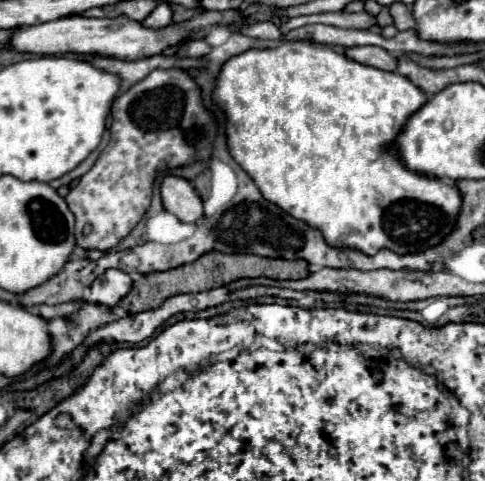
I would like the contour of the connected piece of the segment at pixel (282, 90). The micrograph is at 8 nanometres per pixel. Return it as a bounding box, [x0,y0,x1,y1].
[212,40,462,254]

